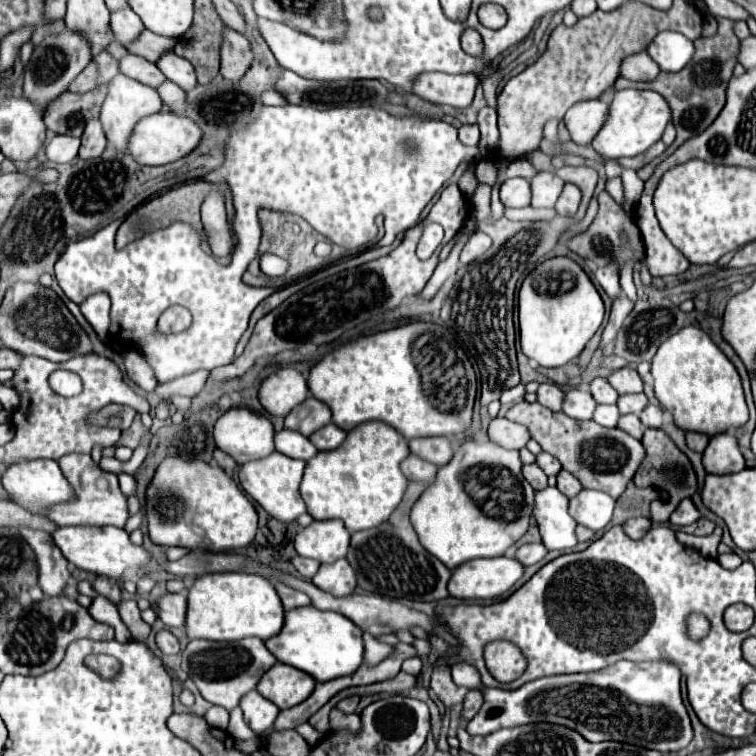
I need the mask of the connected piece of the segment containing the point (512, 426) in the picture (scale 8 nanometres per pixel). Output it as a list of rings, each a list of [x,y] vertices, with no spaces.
[[[500,417],[492,419],[488,427],[488,437],[494,443],[500,443],[502,447],[508,447],[508,449],[522,449],[530,441],[528,427],[508,421],[508,419],[500,419]]]

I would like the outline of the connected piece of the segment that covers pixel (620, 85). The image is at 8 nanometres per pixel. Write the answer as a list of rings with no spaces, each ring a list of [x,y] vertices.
[[[718,19],[718,33],[712,35],[712,37],[700,37],[694,41],[696,45],[696,53],[692,57],[692,61],[688,63],[688,67],[684,67],[682,71],[678,73],[664,73],[658,75],[658,79],[650,81],[650,83],[636,83],[636,81],[628,81],[624,77],[620,77],[612,91],[606,91],[600,99],[612,99],[614,91],[620,91],[620,89],[628,89],[628,87],[634,87],[634,89],[652,89],[656,93],[660,93],[668,103],[670,103],[670,109],[672,109],[672,123],[676,127],[676,141],[664,151],[662,157],[654,159],[652,163],[648,163],[646,167],[642,167],[638,171],[638,175],[642,175],[642,179],[646,179],[648,173],[654,171],[654,167],[666,159],[668,155],[672,155],[684,141],[688,141],[690,137],[706,131],[714,119],[720,115],[720,111],[724,109],[726,105],[726,87],[728,87],[728,81],[732,79],[732,71],[738,63],[738,53],[740,53],[740,41],[738,37],[734,35],[732,31],[732,21],[728,19]]]

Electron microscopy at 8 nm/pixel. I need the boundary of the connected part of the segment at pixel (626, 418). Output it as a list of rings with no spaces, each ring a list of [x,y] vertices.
[[[622,415],[618,427],[620,427],[622,431],[630,433],[630,435],[636,437],[636,439],[642,439],[642,435],[644,435],[644,427],[642,427],[642,423],[640,423],[640,419],[638,419],[636,415]]]

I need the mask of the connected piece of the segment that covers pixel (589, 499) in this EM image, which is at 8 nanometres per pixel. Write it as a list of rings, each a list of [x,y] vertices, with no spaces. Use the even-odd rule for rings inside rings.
[[[582,489],[580,495],[576,495],[576,499],[570,499],[572,517],[580,525],[590,527],[594,531],[600,531],[610,523],[614,507],[616,507],[616,499],[608,497],[604,491]]]

